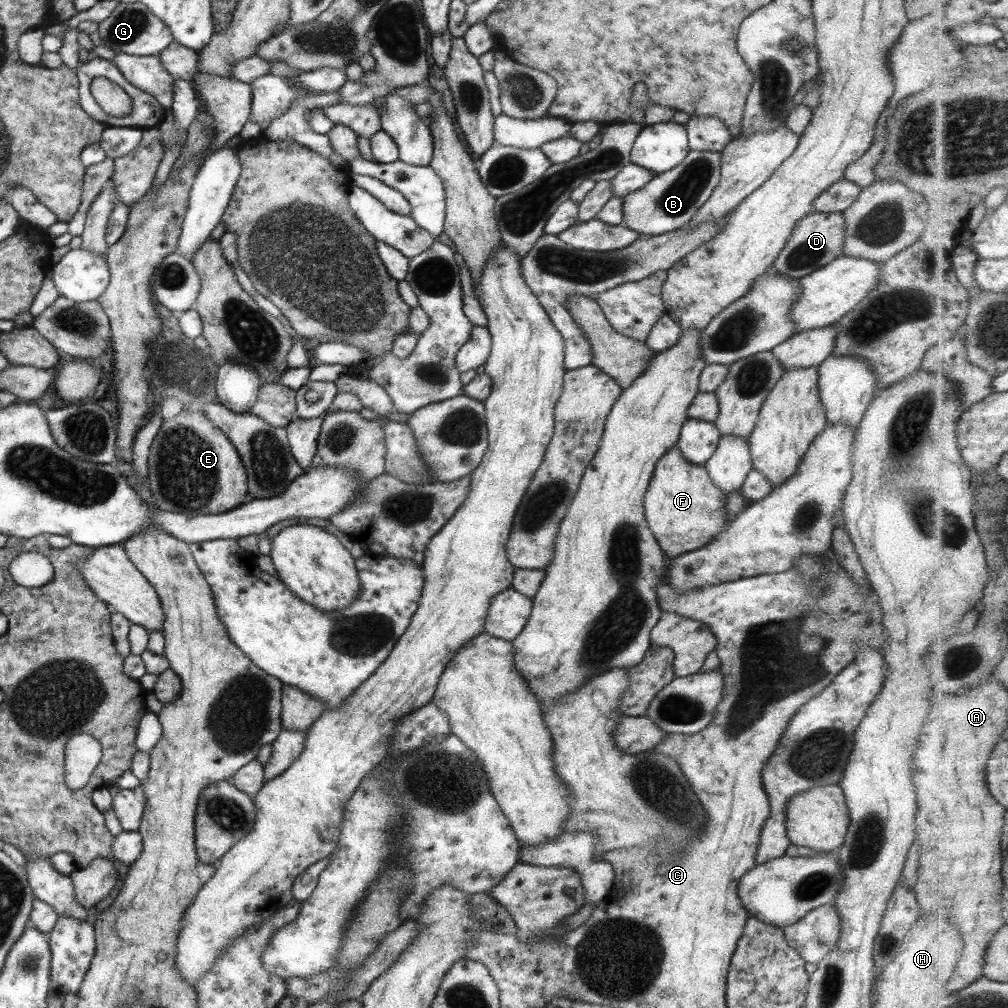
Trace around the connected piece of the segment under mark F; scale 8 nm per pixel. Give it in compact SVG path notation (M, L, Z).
M677 445L670 446L655 463L643 499L644 519L660 549L671 558L712 542L725 526L725 494L708 477L703 465L687 462Z

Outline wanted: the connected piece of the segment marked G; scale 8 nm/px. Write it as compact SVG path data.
M118 1L111 14L98 24L97 33L102 40L102 45L114 53L137 57L156 56L172 41L170 28L140 2L122 3Z

